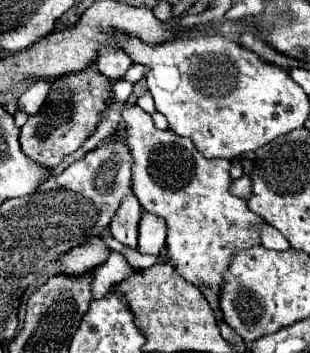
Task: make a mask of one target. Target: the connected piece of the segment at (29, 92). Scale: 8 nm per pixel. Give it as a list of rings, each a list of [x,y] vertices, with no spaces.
[[[40,79],[40,81],[32,83],[32,85],[18,97],[18,103],[16,103],[18,111],[22,111],[22,113],[26,113],[26,115],[38,113],[38,109],[40,109],[42,103],[46,101],[48,93],[50,93],[50,83],[48,83],[48,81]]]

